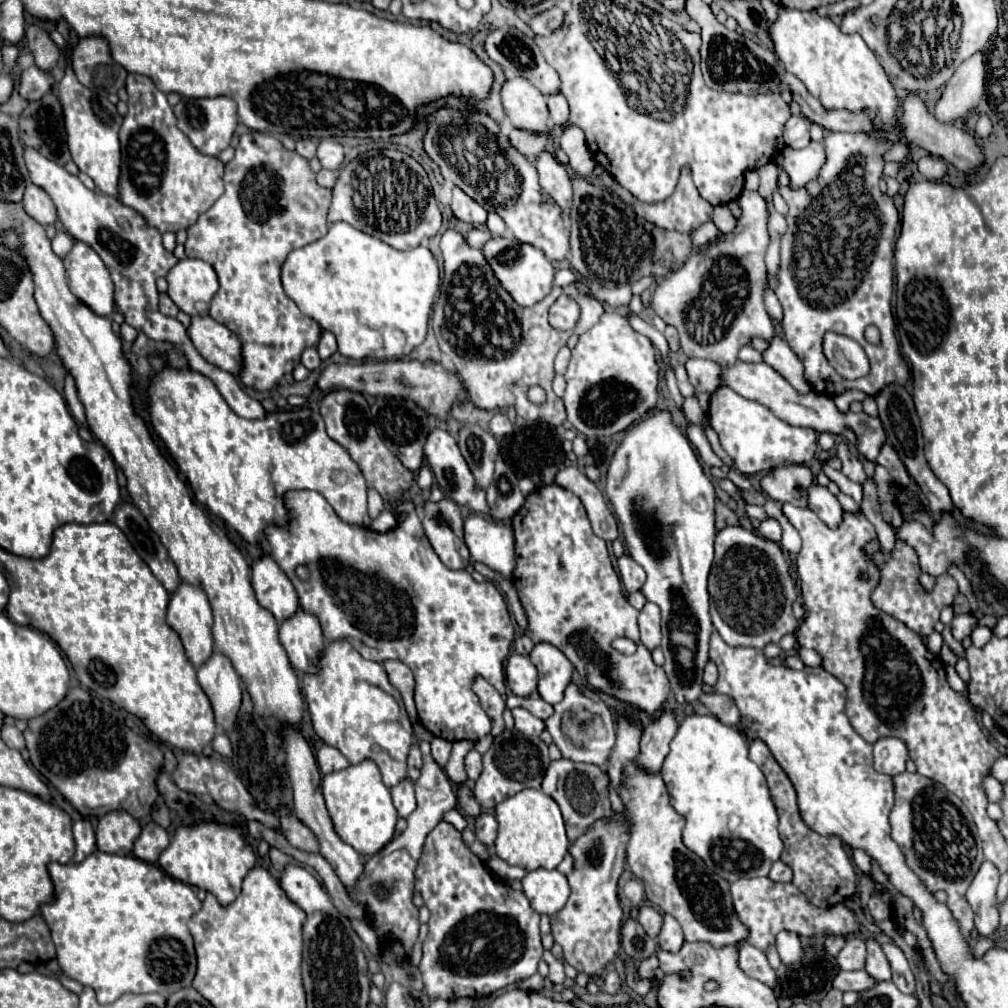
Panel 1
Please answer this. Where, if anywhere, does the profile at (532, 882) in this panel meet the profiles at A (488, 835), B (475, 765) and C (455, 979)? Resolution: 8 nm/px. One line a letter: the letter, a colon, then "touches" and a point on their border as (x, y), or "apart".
A: apart
B: apart
C: touches (530, 903)

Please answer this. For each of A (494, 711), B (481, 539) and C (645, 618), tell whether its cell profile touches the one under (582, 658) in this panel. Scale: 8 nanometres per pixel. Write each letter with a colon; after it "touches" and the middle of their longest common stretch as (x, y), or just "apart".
A: apart
B: touches (514, 551)
C: touches (639, 634)

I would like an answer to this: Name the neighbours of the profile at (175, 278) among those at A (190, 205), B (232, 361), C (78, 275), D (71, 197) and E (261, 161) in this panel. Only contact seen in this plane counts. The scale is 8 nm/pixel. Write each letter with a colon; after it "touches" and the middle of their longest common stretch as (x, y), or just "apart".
A: apart
B: touches (200, 315)
C: apart
D: touches (172, 267)
E: touches (216, 274)

